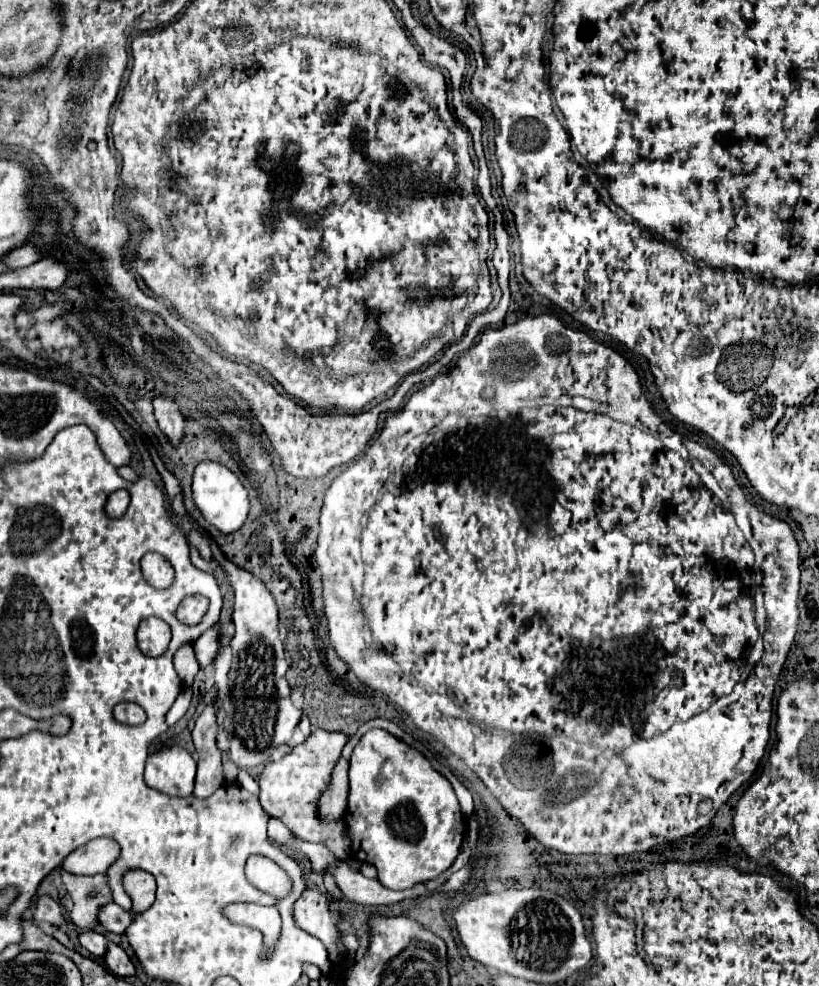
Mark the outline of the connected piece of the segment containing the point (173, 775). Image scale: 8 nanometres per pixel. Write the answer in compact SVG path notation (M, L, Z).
M167 747L149 755L145 783L171 797L189 797L195 781L195 759L181 747Z

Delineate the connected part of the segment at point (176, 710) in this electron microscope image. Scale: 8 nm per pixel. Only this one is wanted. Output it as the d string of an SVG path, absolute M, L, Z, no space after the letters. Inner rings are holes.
M185 687L181 693L179 693L179 697L177 697L177 701L173 703L173 707L169 709L167 715L165 717L166 723L169 727L172 727L187 713L187 710L190 706L191 700L193 697L193 692L190 687Z

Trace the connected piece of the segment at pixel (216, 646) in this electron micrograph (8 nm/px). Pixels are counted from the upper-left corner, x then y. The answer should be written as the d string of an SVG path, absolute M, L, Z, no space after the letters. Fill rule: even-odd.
M219 623L213 625L211 629L207 629L195 643L193 643L193 651L195 651L195 657L199 661L199 667L207 667L215 661L215 657L219 655L219 649L221 649L221 629L219 629Z

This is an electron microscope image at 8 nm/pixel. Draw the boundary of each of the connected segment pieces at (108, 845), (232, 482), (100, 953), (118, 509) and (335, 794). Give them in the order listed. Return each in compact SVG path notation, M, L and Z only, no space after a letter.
M101 837L85 843L83 847L75 849L63 861L63 869L67 873L77 875L97 875L107 873L107 869L117 861L120 846L117 841L108 837Z
M201 461L195 467L195 473L193 473L193 499L195 499L197 507L201 509L203 517L223 533L237 531L245 523L249 507L251 507L249 505L249 493L243 487L241 479L231 469L227 469L225 465L217 463L217 461Z
M85 931L79 935L79 943L95 957L105 957L107 953L107 945L109 941L101 935L101 933L95 933L95 931Z
M119 489L115 493L109 495L109 501L107 501L107 513L111 517L121 517L129 505L129 491L127 489Z
M339 757L331 771L331 781L327 791L317 799L317 815L321 821L337 821L345 813L345 793L347 793L347 769L349 761Z

